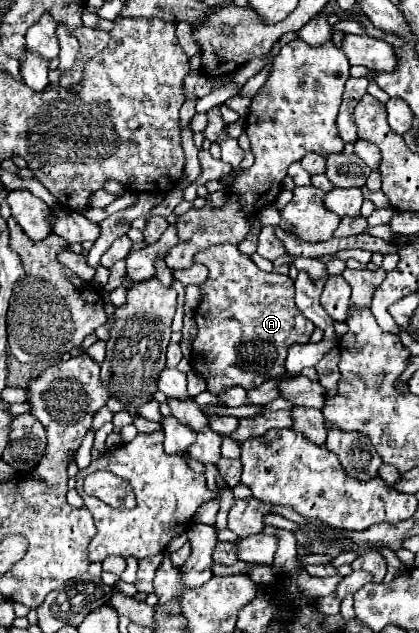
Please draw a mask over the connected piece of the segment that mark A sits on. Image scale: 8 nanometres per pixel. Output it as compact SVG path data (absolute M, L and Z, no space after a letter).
M221 244L203 250L195 256L195 262L205 264L209 270L207 282L201 284L203 302L195 310L195 322L199 332L191 352L191 358L195 354L195 372L205 378L207 390L211 394L219 394L221 390L227 390L231 386L243 386L245 390L249 390L253 386L259 386L261 382L267 382L269 378L285 376L285 358L289 346L309 342L315 330L313 322L309 322L295 306L293 280L277 272L259 270L249 256L241 254L237 246L232 244Z

